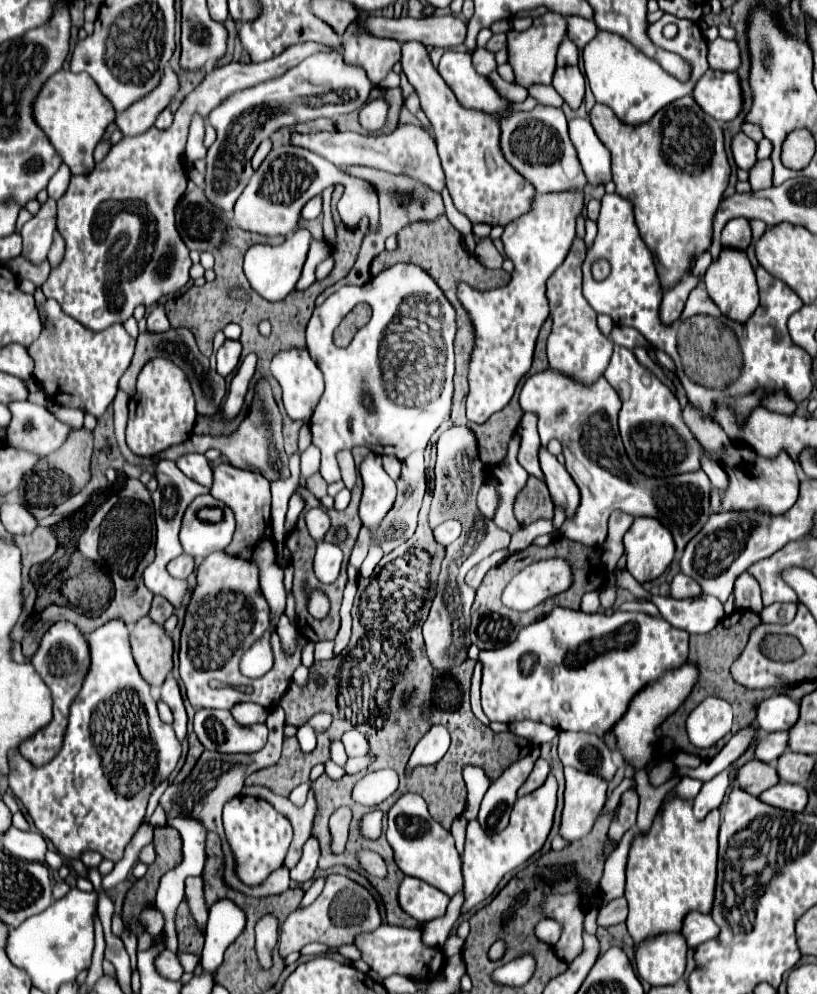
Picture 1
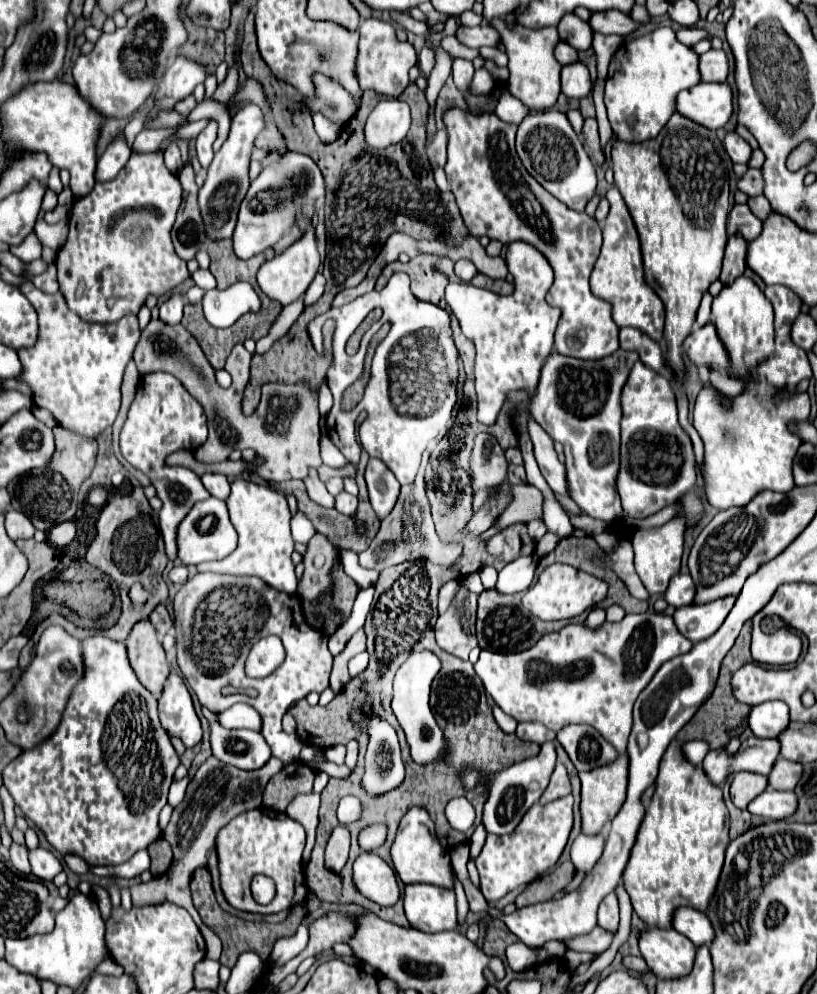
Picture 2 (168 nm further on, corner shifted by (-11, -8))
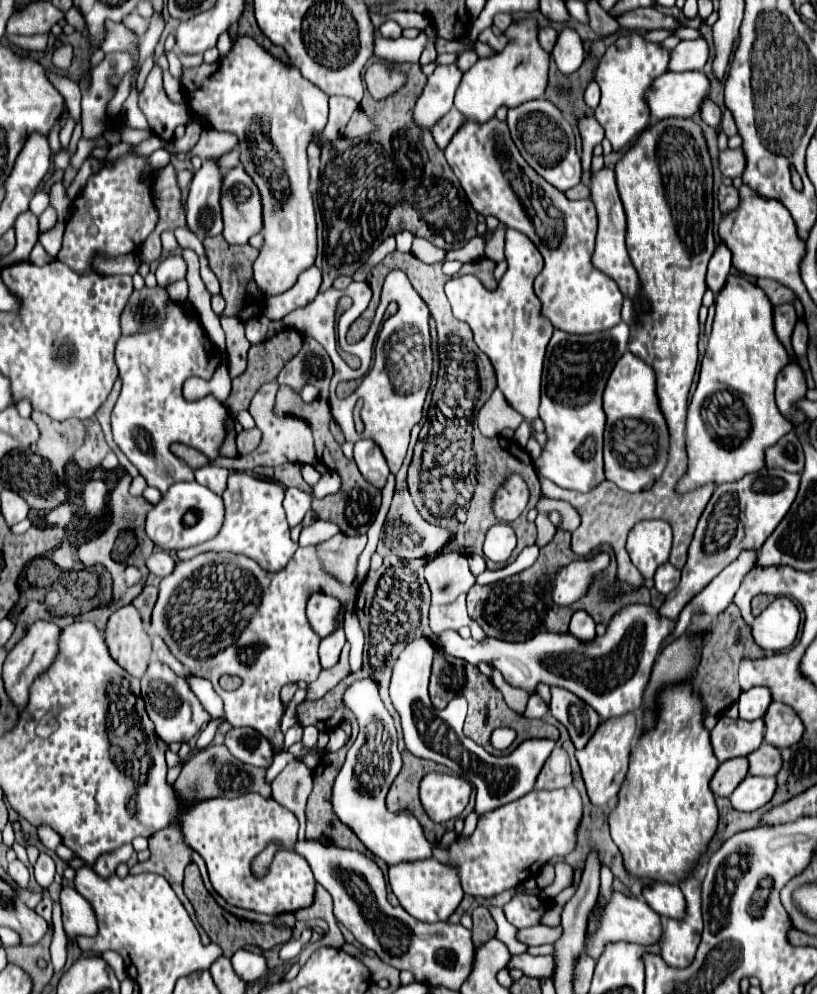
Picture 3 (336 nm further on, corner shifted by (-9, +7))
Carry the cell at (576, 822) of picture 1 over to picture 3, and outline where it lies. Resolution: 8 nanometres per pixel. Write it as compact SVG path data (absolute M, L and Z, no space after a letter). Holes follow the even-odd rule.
M625 713L621 717L613 717L611 721L601 721L591 741L587 741L587 745L577 751L577 761L583 773L583 781L587 785L587 795L593 805L605 807L607 801L619 793L619 787L627 773L631 741L635 733L637 733L637 717L635 713Z

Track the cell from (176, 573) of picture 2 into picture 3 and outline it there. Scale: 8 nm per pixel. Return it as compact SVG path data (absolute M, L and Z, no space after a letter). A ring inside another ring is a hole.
M157 551L147 559L147 569L151 575L157 577L165 577L171 573L171 569L175 567L175 559L167 553L167 551Z

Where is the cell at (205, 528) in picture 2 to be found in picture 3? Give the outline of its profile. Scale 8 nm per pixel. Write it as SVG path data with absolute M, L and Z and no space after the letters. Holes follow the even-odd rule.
M185 481L171 485L167 493L161 495L161 501L153 505L153 509L147 513L145 533L157 547L165 551L179 551L209 541L211 537L215 537L215 533L219 533L221 523L223 499L195 481Z

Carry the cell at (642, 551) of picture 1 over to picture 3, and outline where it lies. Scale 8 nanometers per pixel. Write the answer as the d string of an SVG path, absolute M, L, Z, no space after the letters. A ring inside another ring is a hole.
M663 519L635 523L627 537L627 551L639 573L645 579L651 579L655 569L669 559L671 525Z

